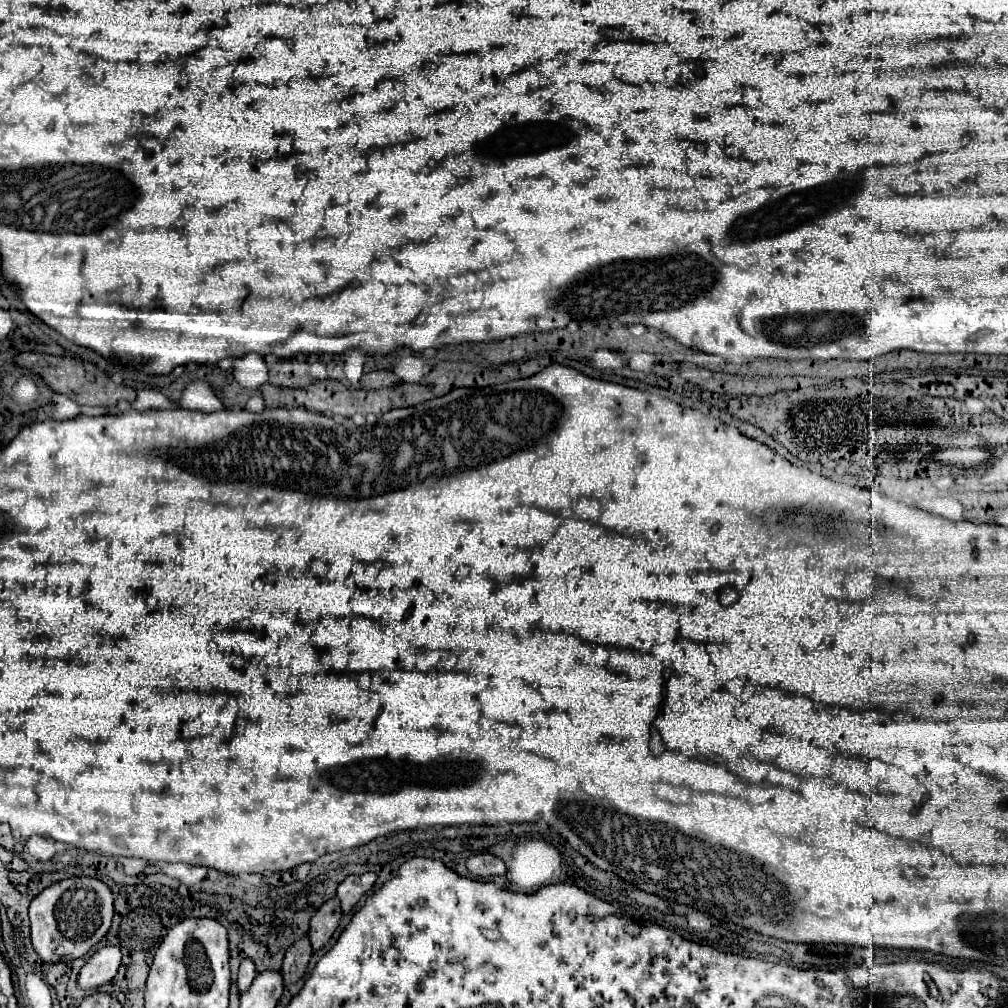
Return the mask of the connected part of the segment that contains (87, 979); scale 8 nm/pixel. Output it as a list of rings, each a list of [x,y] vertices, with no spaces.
[[[104,946],[98,952],[94,952],[80,970],[80,978],[78,978],[80,988],[98,990],[100,986],[108,984],[116,976],[120,968],[120,960],[122,960],[122,952],[118,946]]]

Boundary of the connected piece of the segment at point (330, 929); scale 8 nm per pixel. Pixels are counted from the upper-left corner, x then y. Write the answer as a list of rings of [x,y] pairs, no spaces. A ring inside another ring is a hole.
[[[332,898],[332,900],[324,902],[316,910],[316,914],[310,922],[310,932],[308,932],[314,950],[320,950],[332,938],[334,930],[338,928],[340,916],[342,916],[342,910],[340,910],[340,900],[338,898]]]

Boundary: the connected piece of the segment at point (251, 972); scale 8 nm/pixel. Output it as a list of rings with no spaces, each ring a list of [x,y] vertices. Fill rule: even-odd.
[[[244,958],[242,964],[240,964],[240,972],[238,972],[238,988],[240,988],[240,992],[248,990],[250,982],[254,980],[254,976],[256,976],[254,962],[250,958]]]

